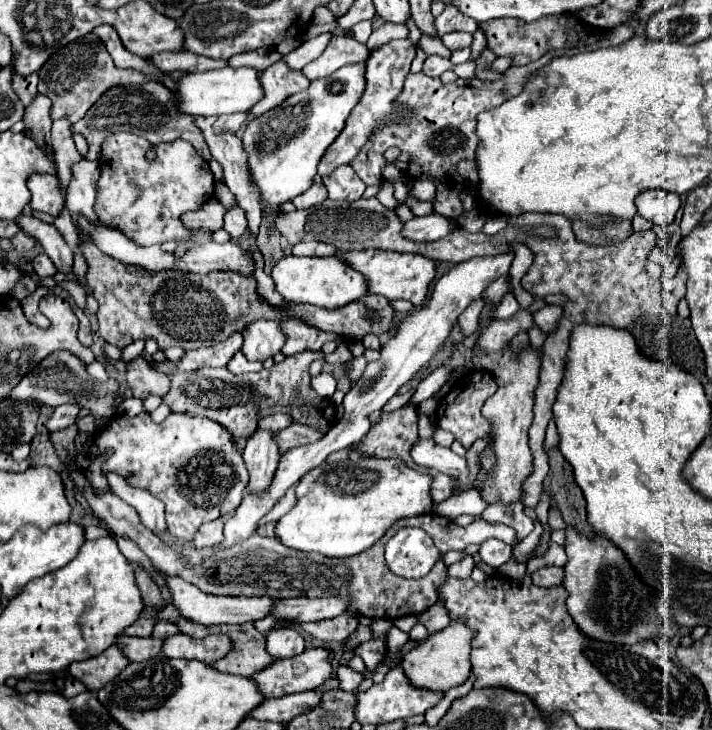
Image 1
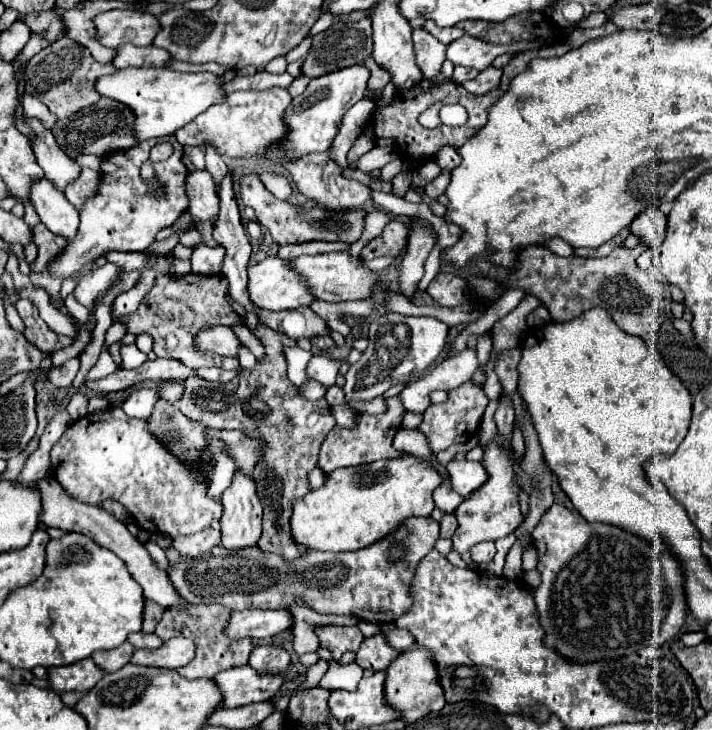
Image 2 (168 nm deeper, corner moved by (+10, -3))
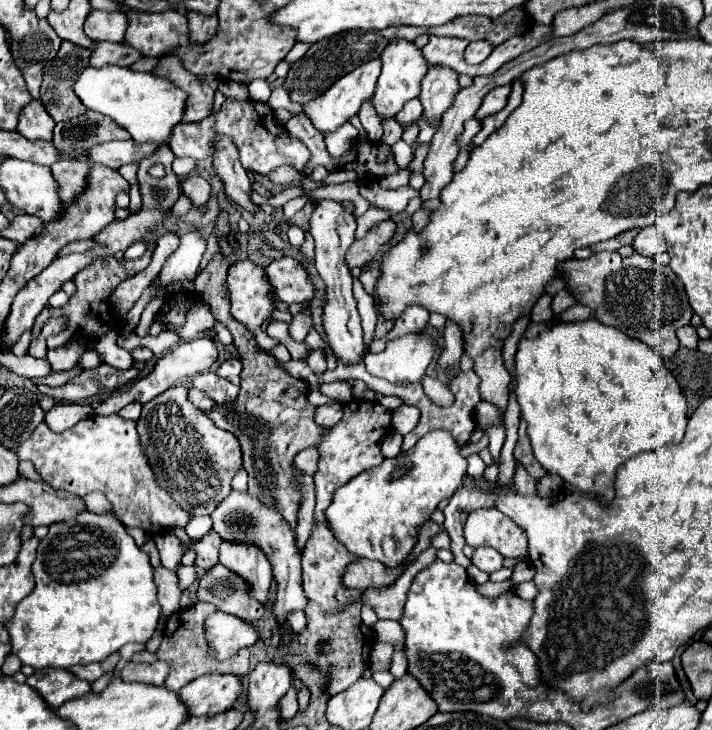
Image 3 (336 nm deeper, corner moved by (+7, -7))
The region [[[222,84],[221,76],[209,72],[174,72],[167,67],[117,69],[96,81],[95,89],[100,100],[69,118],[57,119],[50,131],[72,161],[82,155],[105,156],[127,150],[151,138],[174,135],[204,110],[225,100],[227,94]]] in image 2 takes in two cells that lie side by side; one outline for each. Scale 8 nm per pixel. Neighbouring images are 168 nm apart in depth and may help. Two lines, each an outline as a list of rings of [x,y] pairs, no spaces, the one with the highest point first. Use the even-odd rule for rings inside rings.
[[[167,67],[123,68],[96,81],[100,97],[126,105],[134,114],[133,135],[137,144],[151,138],[174,135],[176,130],[195,120],[204,110],[225,100],[221,76],[209,72],[179,72]]]
[[[101,97],[100,100],[75,112],[66,119],[57,119],[52,135],[60,149],[75,161],[82,155],[105,156],[111,152],[127,150],[137,145],[133,135],[134,114],[124,104]]]

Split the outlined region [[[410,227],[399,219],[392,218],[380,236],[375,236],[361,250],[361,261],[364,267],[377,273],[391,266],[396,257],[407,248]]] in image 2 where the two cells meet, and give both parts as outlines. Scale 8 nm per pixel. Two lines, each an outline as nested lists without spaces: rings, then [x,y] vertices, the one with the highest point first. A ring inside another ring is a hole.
[[[392,218],[380,236],[375,236],[367,246],[361,250],[361,261],[388,256],[397,257],[407,248],[410,227],[399,219]]]
[[[383,256],[383,257],[378,257],[378,258],[373,258],[373,260],[369,261],[363,261],[364,267],[368,268],[370,271],[377,273],[381,272],[384,269],[387,269],[387,267],[391,266],[394,262],[396,261],[396,257],[388,257],[388,256]]]

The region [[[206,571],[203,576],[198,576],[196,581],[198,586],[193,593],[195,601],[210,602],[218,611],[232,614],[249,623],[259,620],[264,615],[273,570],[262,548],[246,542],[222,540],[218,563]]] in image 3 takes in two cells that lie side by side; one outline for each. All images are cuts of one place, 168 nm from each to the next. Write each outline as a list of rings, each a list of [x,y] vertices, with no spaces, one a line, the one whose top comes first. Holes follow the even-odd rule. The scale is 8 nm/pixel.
[[[222,540],[218,562],[242,576],[251,587],[251,594],[265,606],[273,570],[264,550],[255,544]]]
[[[221,562],[198,576],[195,601],[210,602],[217,610],[253,623],[265,613],[266,607],[251,594],[251,587],[242,576]]]

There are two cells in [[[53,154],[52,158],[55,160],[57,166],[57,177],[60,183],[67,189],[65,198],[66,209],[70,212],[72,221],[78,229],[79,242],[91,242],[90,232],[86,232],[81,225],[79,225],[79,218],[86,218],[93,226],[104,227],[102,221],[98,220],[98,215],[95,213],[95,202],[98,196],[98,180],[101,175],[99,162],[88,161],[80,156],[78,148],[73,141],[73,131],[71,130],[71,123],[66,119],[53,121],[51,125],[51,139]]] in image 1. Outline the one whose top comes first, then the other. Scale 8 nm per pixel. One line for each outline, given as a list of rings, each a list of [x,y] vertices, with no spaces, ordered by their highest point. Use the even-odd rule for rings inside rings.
[[[68,120],[53,121],[50,143],[53,150],[52,158],[57,166],[58,180],[67,188],[70,185],[74,162],[83,159],[73,141],[73,131]]]
[[[83,158],[74,162],[72,166],[72,177],[68,185],[65,198],[66,209],[70,212],[72,221],[78,229],[79,242],[91,242],[90,232],[86,232],[79,225],[79,218],[86,218],[93,226],[104,227],[102,221],[98,220],[95,213],[95,202],[98,196],[98,180],[101,171],[99,162],[88,161]]]

